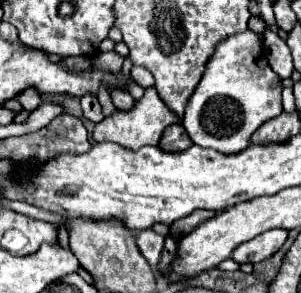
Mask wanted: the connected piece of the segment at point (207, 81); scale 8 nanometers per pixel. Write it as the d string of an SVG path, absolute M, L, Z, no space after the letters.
M246 30L242 34L226 38L224 42L220 42L220 46L216 46L216 52L210 58L196 92L188 100L182 124L184 124L184 130L188 132L190 140L196 146L212 148L222 154L238 154L248 148L250 136L264 122L268 122L280 114L282 114L282 80L278 78L278 74L274 74L274 70L270 68L270 64L266 60L266 54L262 48L262 36L254 34L252 30Z

